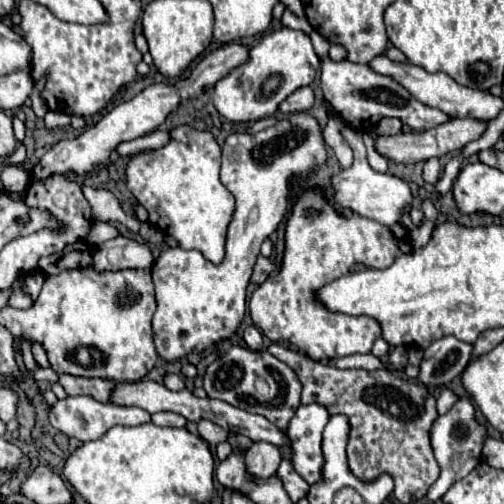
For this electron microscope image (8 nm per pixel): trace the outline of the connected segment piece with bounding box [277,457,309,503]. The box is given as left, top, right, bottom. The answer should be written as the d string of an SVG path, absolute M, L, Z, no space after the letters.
M287 457L281 461L281 465L279 465L279 469L277 469L277 475L281 477L283 487L285 487L285 491L289 493L289 497L291 497L293 503L297 503L301 497L307 495L307 491L309 491L307 481L305 481L299 473L295 473L295 469L291 467L291 461L289 461Z

